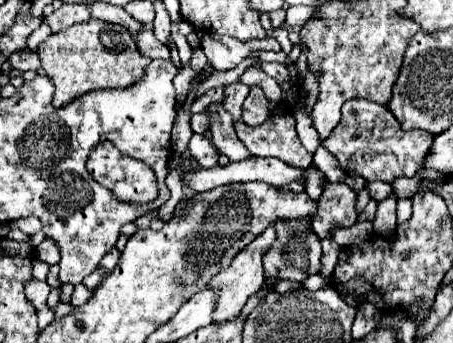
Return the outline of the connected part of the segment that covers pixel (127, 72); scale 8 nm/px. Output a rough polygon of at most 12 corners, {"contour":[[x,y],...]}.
{"contour":[[95,18],[51,34],[39,58],[55,108],[127,88],[149,58]]}

